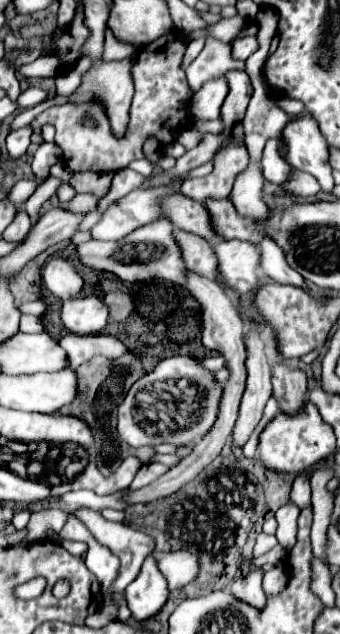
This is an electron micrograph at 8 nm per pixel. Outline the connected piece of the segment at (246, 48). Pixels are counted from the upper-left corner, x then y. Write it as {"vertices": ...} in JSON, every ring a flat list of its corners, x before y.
{"vertices":[[246,36,246,38,232,42,232,58,236,58,236,60,246,60,256,50,258,50,256,36]]}

